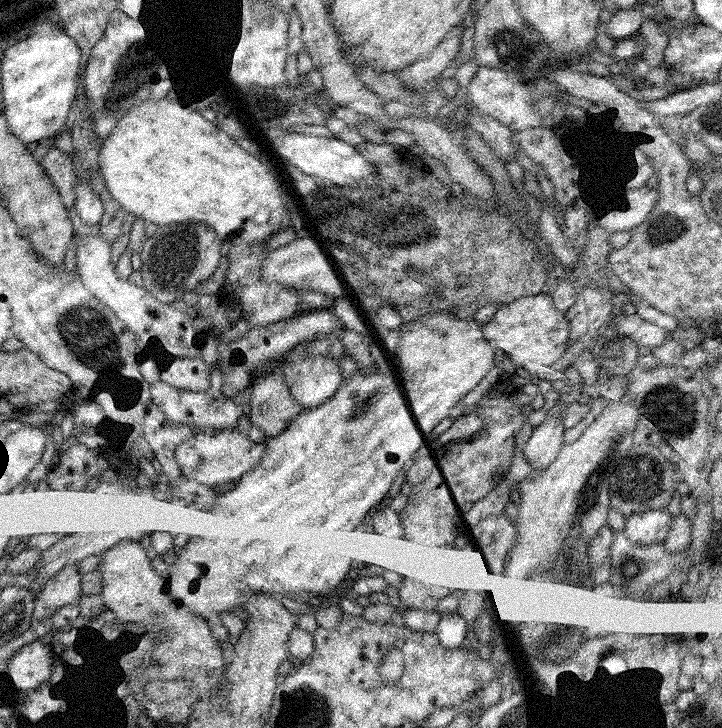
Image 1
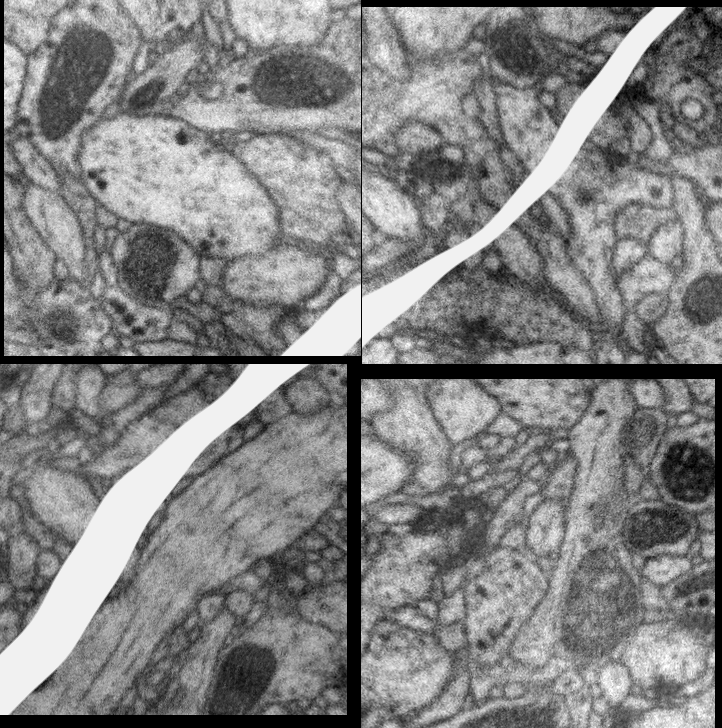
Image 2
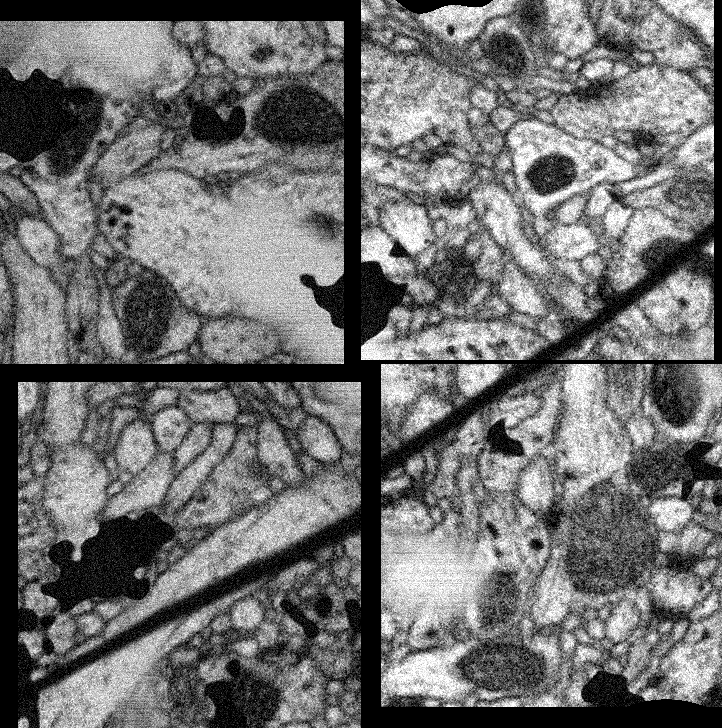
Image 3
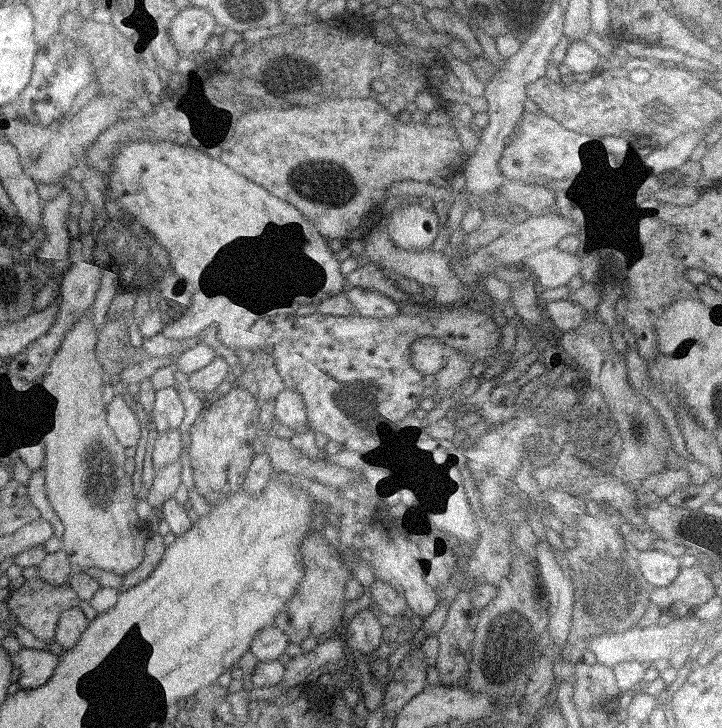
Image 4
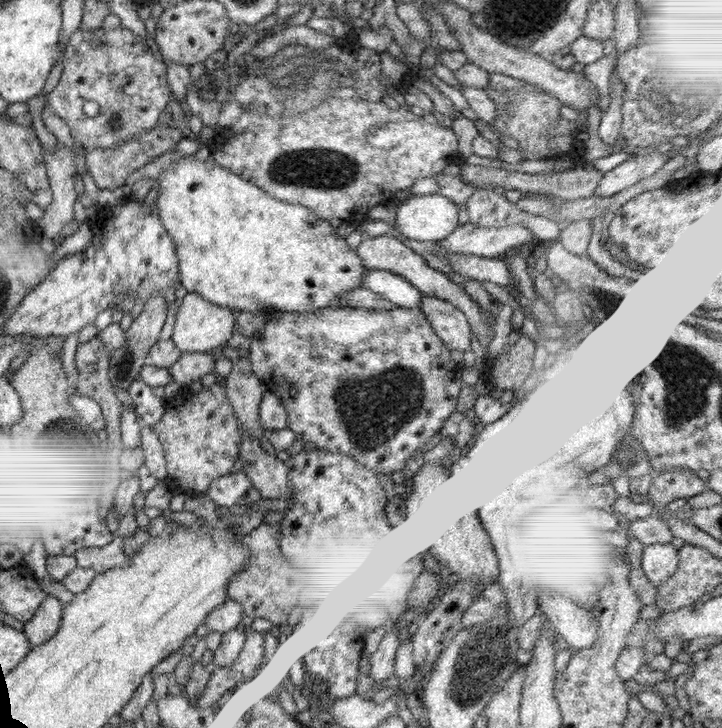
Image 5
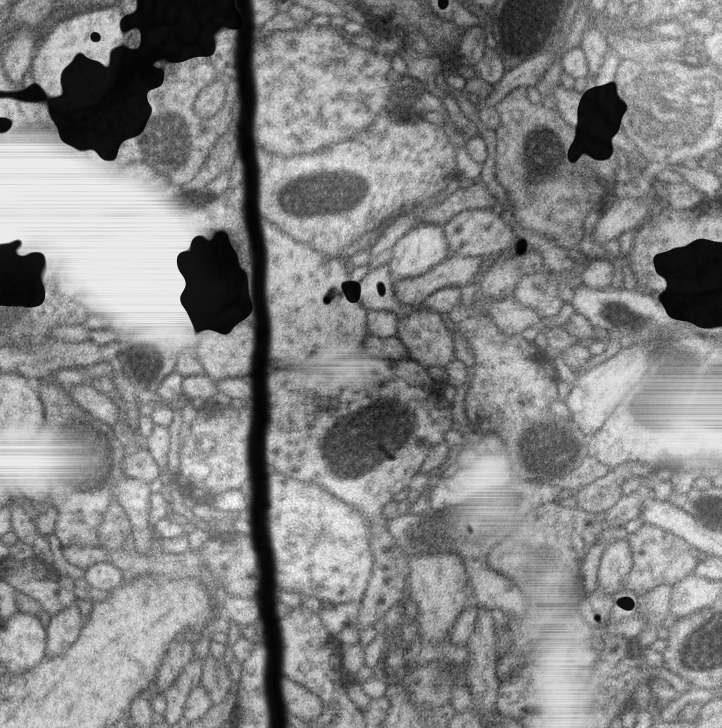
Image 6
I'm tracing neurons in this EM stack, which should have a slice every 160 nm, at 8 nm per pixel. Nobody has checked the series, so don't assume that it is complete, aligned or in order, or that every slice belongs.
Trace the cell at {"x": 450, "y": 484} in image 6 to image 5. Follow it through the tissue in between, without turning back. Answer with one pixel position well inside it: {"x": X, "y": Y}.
{"x": 531, "y": 484}

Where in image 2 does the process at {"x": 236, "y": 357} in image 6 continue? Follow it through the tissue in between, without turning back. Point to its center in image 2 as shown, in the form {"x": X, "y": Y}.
{"x": 290, "y": 273}

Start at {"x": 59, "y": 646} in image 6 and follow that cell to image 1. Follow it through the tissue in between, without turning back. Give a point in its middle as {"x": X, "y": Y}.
{"x": 65, "y": 587}

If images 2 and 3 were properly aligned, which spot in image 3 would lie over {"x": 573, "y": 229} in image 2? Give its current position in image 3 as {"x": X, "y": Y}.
{"x": 541, "y": 203}

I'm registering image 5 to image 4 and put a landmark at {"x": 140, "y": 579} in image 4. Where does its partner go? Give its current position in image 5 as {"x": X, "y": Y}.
{"x": 116, "y": 560}

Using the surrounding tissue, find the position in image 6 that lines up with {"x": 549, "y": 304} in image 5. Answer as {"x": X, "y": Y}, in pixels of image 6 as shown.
{"x": 564, "y": 332}

